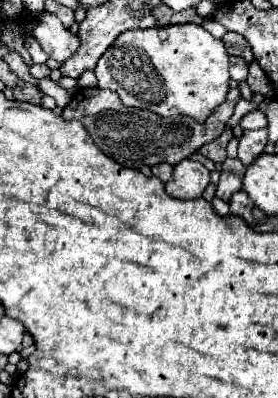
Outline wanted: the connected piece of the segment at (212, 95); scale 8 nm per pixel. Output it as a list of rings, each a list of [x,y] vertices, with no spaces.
[[[183,23],[183,25],[171,25],[161,29],[135,29],[125,31],[117,37],[115,45],[103,53],[95,67],[95,75],[101,89],[115,91],[123,105],[147,109],[161,117],[175,117],[175,115],[187,115],[195,121],[207,121],[207,117],[215,111],[217,105],[221,105],[227,99],[229,93],[229,59],[231,53],[227,51],[225,43],[221,39],[215,39],[209,31],[205,31],[201,25],[195,23]]]

